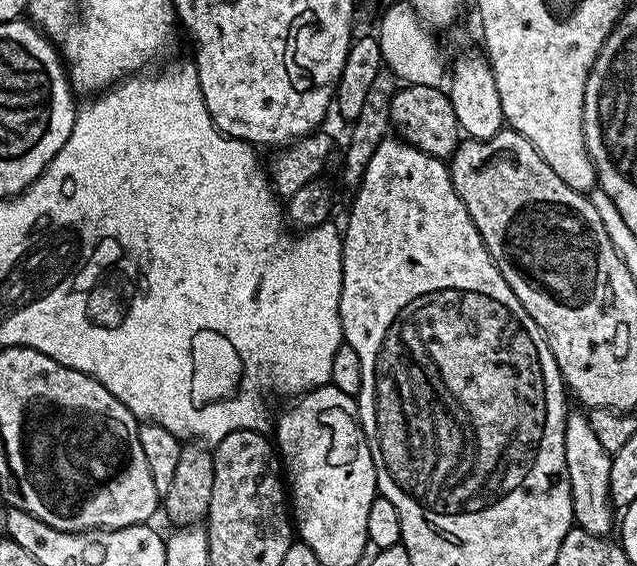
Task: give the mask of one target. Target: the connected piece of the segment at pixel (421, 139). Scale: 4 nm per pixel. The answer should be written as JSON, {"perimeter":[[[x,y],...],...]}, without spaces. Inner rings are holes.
{"perimeter":[[[402,85],[391,100],[389,125],[408,145],[430,154],[432,158],[442,160],[453,157],[453,153],[457,151],[457,143],[463,138],[459,116],[455,116],[455,108],[451,108],[449,95],[441,86]]]}

